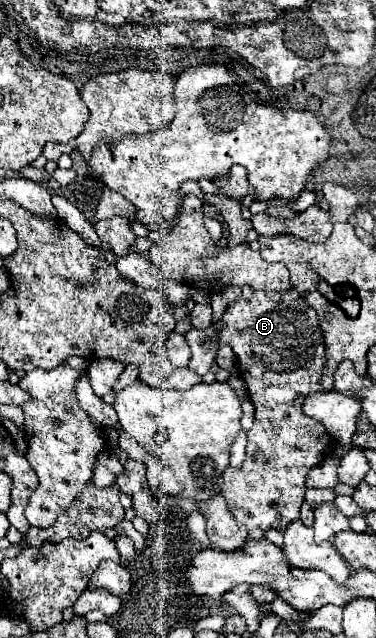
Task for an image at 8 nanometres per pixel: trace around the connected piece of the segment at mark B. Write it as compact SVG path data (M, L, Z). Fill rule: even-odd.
M295 289L287 291L253 291L251 299L235 299L227 305L223 317L217 323L211 323L207 329L191 329L187 335L187 343L191 347L191 361L189 369L197 375L205 375L209 367L213 365L213 357L217 349L227 343L231 345L233 353L237 355L237 371L243 377L249 397L255 405L255 421L251 431L247 433L247 457L239 469L225 469L223 473L223 489L221 495L227 501L229 511L233 517L243 523L249 531L251 539L263 539L263 533L267 529L279 529L291 523L293 519L299 519L299 509L305 499L305 479L309 471L321 463L325 457L333 455L337 443L329 437L325 425L309 415L305 415L303 397L307 391L323 391L321 377L325 369L325 341L319 327L317 313L309 307L309 303L297 293ZM213 335L217 335L215 343L209 341Z

